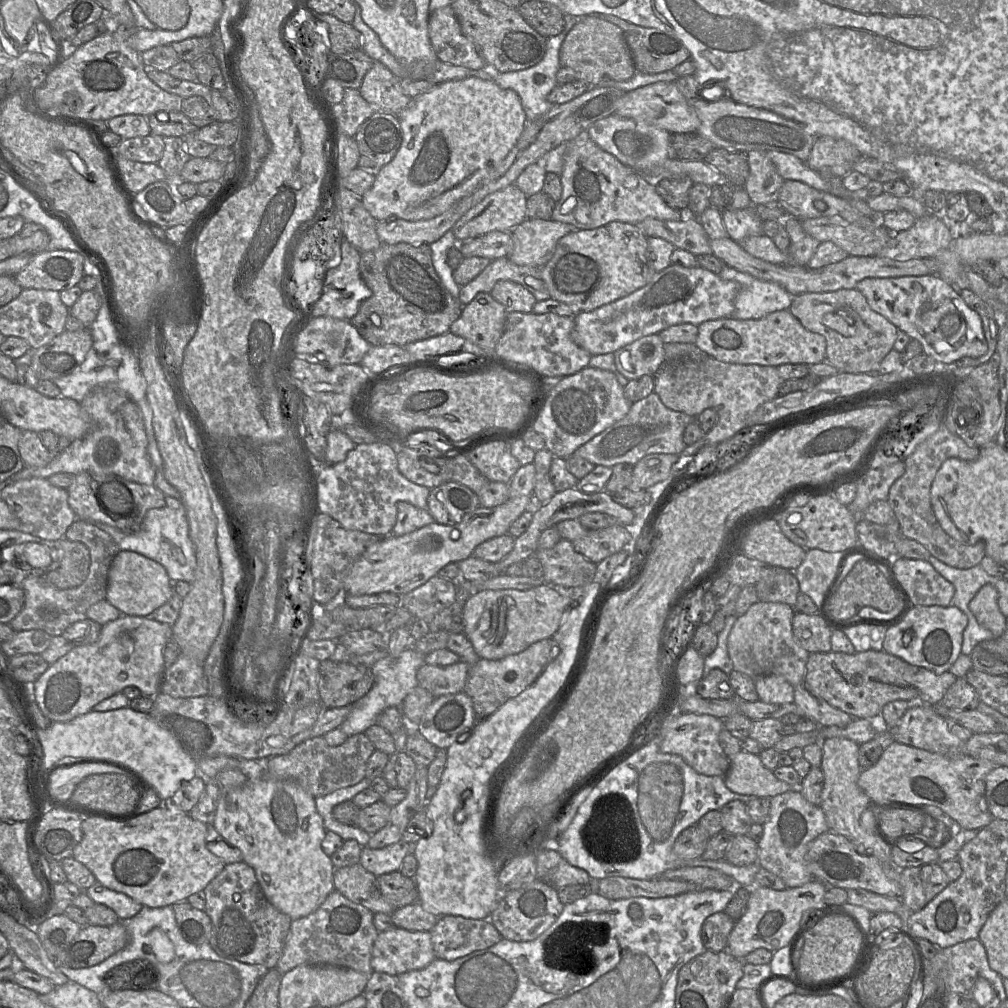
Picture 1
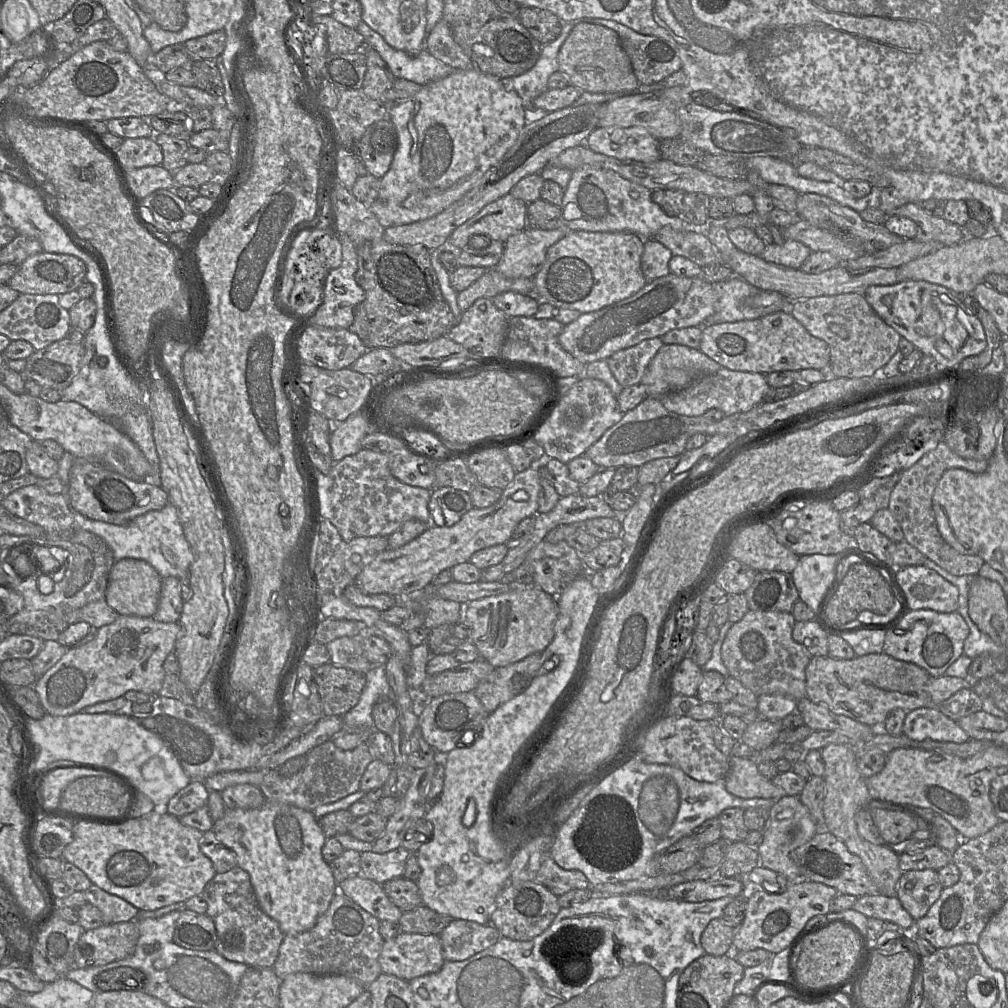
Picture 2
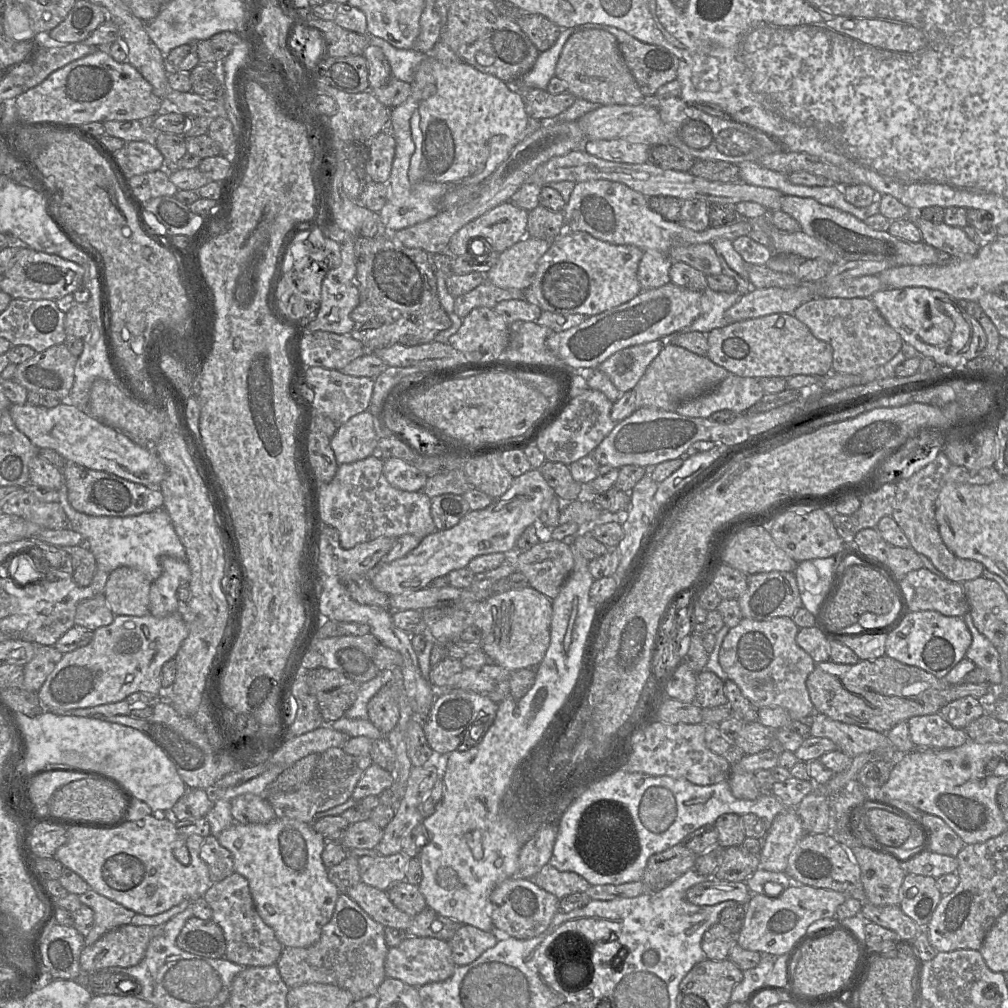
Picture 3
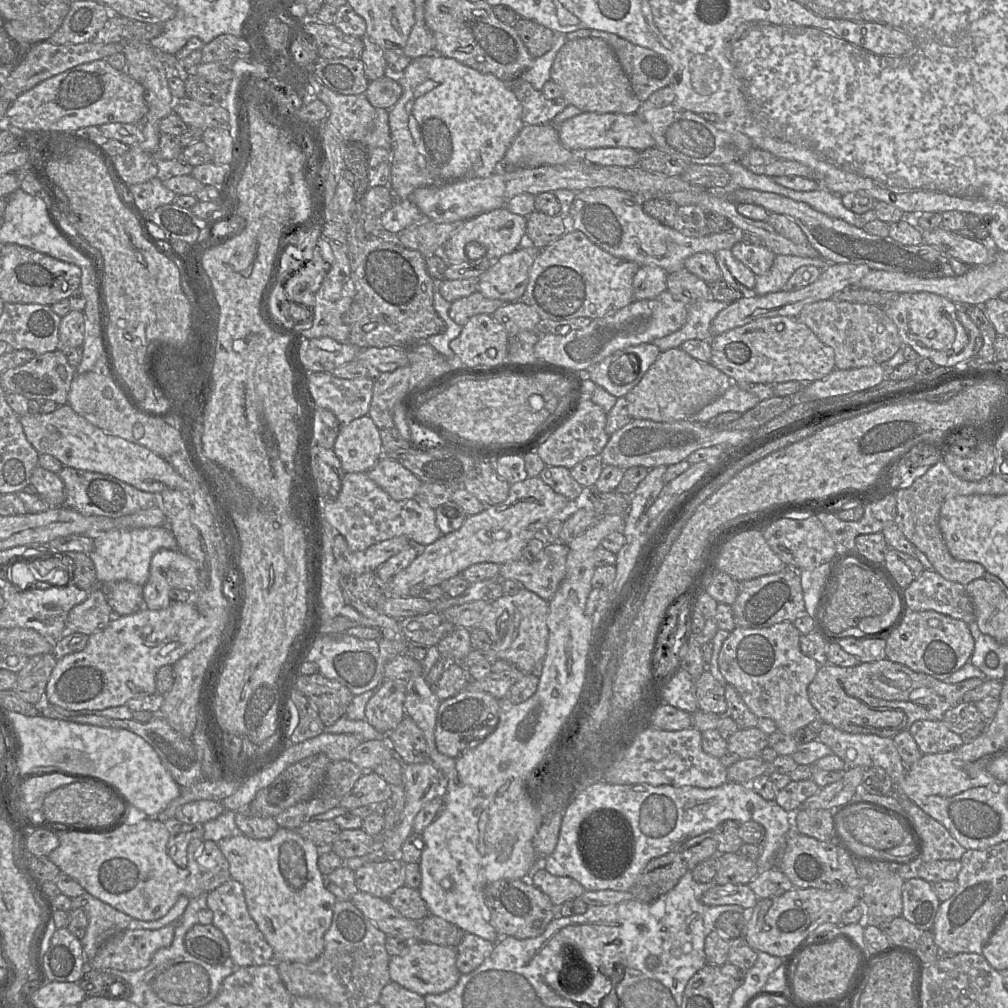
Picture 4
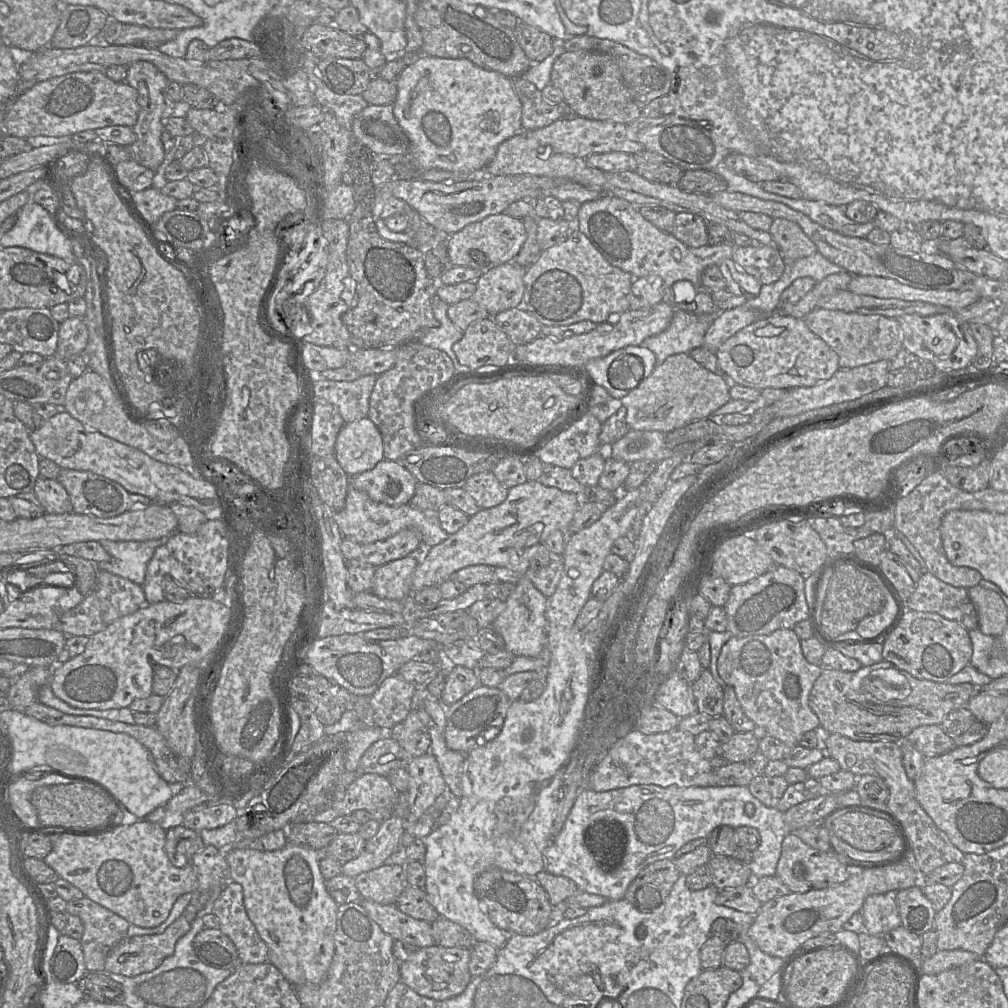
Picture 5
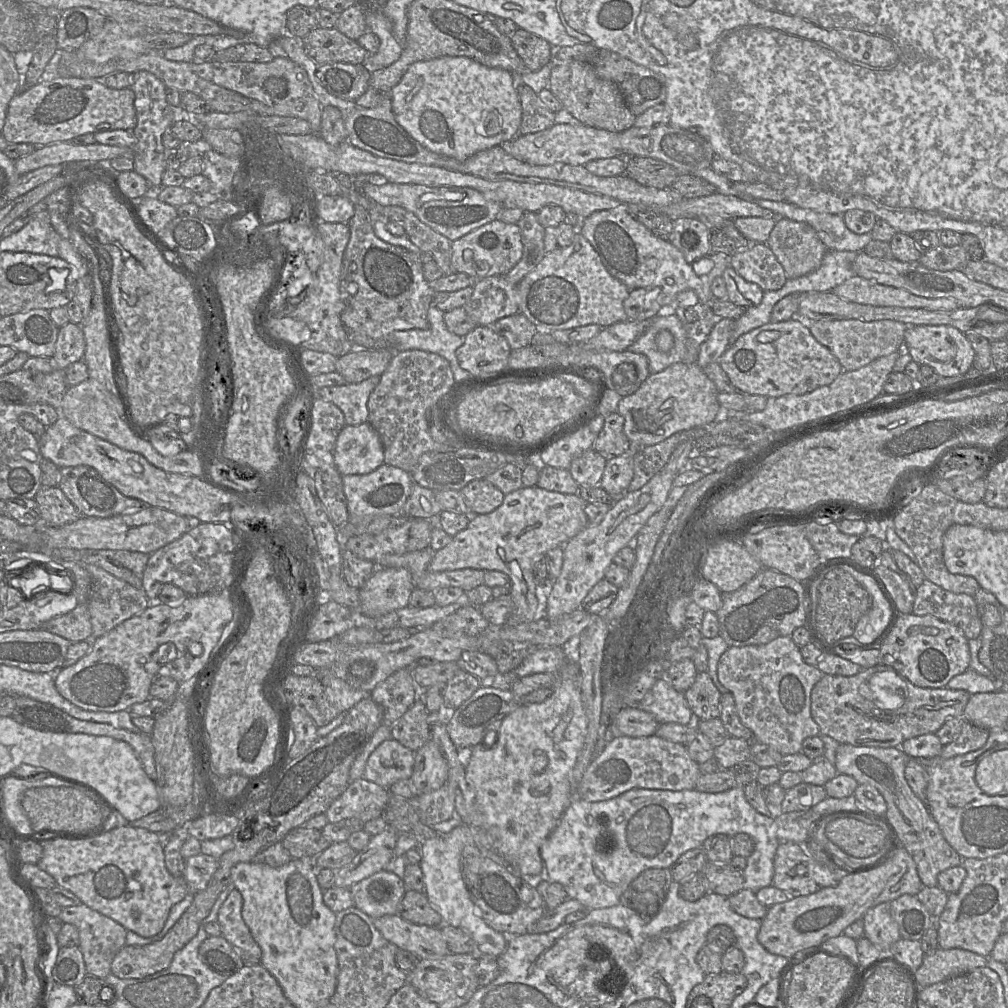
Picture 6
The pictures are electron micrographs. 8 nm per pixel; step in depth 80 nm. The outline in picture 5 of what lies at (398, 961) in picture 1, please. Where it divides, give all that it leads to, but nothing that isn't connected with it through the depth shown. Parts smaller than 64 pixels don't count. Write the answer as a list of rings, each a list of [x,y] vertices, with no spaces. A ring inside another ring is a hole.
[[[430,946],[417,948],[399,965],[400,982],[421,996],[436,1002],[460,995],[472,979],[469,971],[470,949]]]

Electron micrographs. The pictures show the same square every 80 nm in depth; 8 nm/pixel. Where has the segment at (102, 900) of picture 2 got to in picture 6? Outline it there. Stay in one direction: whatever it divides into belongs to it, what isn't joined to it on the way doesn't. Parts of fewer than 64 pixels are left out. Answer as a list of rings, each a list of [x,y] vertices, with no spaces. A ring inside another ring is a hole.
[[[80,903],[76,906],[63,907],[59,915],[63,923],[70,923],[79,932],[79,948],[83,954],[86,972],[99,978],[105,978],[111,973],[111,963],[120,949],[126,945],[128,930],[115,920]]]

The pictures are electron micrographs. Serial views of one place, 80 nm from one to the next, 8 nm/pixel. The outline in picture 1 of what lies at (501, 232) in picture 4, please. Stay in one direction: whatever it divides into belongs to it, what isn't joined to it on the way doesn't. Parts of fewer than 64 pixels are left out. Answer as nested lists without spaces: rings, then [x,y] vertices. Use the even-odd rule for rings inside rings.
[[[515,183],[488,194],[452,227],[460,242],[491,231],[511,232],[527,218],[527,196]]]

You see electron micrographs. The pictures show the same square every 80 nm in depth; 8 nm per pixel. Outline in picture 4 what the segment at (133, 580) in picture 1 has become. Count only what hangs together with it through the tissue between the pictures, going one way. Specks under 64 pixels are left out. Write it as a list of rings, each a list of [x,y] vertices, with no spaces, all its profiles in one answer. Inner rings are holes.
[[[129,581],[103,584],[102,590],[113,616],[125,616],[144,608],[143,587]]]

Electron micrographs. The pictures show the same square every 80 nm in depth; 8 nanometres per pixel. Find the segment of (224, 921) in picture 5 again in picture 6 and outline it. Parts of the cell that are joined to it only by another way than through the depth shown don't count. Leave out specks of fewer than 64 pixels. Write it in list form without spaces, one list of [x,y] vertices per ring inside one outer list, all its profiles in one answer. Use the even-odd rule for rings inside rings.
[[[233,888],[219,909],[217,920],[221,933],[240,953],[245,965],[261,962],[262,951],[242,917],[243,898],[238,889]]]

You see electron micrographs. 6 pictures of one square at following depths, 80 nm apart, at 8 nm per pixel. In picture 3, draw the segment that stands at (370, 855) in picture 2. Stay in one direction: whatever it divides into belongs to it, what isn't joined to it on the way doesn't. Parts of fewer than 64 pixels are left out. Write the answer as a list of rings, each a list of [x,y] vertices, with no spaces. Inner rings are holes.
[[[402,851],[388,856],[360,856],[358,866],[361,881],[379,890],[386,891],[396,882],[406,880],[406,866],[410,857]]]

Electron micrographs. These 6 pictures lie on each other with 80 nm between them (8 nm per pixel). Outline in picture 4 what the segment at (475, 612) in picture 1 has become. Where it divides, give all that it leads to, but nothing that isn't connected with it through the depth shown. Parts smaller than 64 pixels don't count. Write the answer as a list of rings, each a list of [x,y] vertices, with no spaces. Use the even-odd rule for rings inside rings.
[[[526,588],[513,595],[503,595],[490,601],[487,613],[478,627],[485,630],[492,641],[493,649],[498,658],[515,665],[524,673],[534,672],[539,677],[539,666],[547,649],[549,612],[548,601]]]

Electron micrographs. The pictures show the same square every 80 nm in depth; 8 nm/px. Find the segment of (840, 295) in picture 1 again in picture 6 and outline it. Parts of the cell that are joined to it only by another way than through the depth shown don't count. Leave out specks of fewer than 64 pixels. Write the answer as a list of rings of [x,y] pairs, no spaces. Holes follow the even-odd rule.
[[[798,319],[806,325],[815,339],[838,359],[842,371],[852,371],[868,365],[877,358],[902,350],[907,326],[893,320],[862,321],[859,319],[817,320]]]

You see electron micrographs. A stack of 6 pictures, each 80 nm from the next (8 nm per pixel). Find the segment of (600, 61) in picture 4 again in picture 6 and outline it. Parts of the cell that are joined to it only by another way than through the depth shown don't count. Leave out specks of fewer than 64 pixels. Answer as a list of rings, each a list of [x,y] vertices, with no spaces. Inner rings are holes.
[[[566,61],[556,64],[550,74],[549,89],[559,99],[564,109],[583,124],[621,133],[634,125],[636,116],[627,107],[618,86],[600,78],[587,64]]]

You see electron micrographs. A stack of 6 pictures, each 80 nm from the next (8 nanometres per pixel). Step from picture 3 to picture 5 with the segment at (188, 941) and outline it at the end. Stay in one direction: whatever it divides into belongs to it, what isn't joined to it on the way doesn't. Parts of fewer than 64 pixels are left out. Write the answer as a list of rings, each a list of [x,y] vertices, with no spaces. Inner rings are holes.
[[[202,929],[193,940],[193,949],[207,966],[235,971],[241,964],[233,942],[217,929]]]

